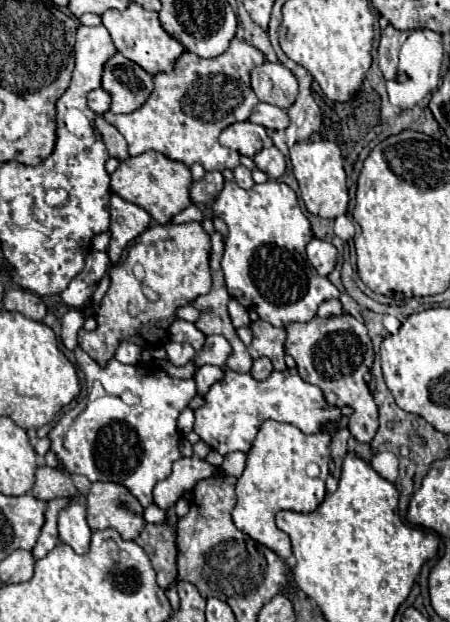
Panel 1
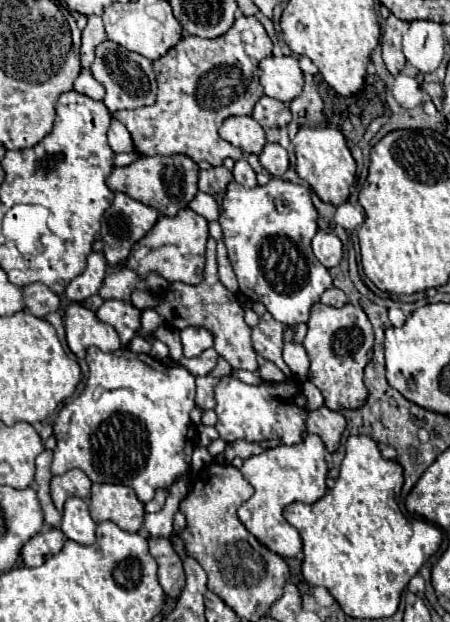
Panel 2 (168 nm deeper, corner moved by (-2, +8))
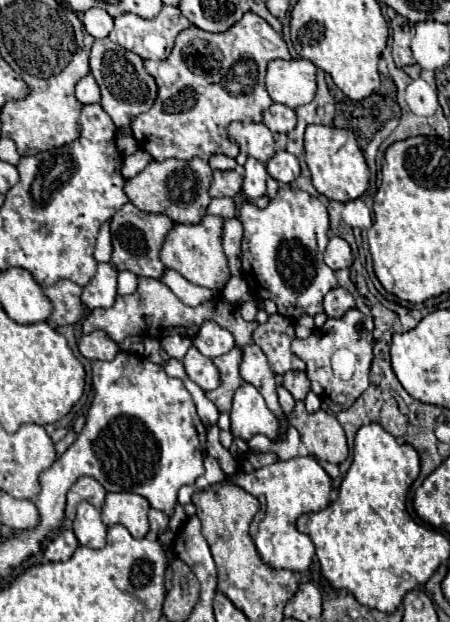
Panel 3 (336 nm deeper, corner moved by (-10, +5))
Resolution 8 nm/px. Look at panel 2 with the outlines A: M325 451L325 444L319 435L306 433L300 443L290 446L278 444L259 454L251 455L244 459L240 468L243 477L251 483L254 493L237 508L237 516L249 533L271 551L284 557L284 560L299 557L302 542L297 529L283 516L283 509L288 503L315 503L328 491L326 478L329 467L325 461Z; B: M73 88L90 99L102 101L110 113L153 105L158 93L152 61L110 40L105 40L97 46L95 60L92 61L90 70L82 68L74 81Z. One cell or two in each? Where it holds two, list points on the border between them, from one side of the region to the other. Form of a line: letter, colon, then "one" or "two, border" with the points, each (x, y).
A: one
B: two, border (90, 70), (91, 75), (103, 87), (102, 100)

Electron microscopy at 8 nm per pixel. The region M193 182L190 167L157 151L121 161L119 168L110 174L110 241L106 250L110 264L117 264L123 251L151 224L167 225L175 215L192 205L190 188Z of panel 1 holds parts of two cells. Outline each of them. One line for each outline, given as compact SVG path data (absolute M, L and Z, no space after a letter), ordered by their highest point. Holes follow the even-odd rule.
M147 151L137 157L129 156L110 174L112 194L145 209L151 215L152 221L161 225L169 224L175 215L193 204L190 197L193 182L190 167L157 151Z
M111 194L110 198L110 233L106 253L110 264L117 264L123 251L129 244L154 224L151 215L137 205Z

